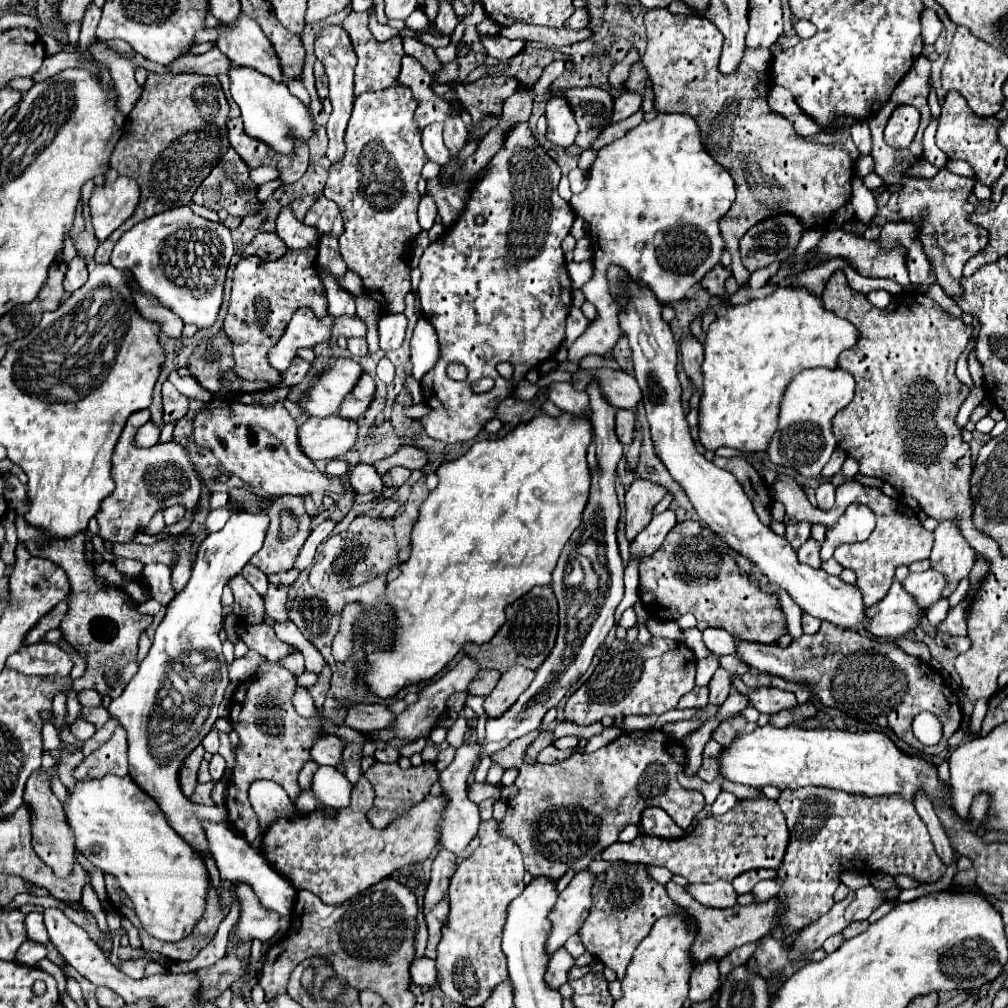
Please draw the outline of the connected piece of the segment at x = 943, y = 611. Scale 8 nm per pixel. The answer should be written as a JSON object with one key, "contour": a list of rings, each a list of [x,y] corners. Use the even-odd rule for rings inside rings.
{"contour":[[[941,598],[939,601],[935,602],[933,605],[928,607],[928,612],[926,610],[926,616],[930,624],[937,628],[937,626],[945,619],[949,611],[949,601],[948,599]]]}

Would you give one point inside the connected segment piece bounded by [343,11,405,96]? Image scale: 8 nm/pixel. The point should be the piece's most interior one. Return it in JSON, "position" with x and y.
{"position":[377,68]}

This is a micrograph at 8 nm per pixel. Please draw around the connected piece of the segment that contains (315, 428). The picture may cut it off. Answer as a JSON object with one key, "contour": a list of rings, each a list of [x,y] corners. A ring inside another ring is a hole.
{"contour":[[[331,415],[327,419],[307,419],[297,429],[301,451],[311,459],[335,459],[347,453],[357,439],[357,423]]]}

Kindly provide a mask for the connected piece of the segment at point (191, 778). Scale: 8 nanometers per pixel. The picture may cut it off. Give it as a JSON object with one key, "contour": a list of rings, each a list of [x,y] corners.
{"contour":[[[199,745],[197,749],[193,749],[187,755],[187,759],[183,761],[183,765],[179,769],[179,785],[181,785],[181,789],[185,789],[187,797],[193,793],[193,789],[197,785],[197,769],[203,759],[203,753],[205,753],[205,749],[203,749],[203,745]]]}

